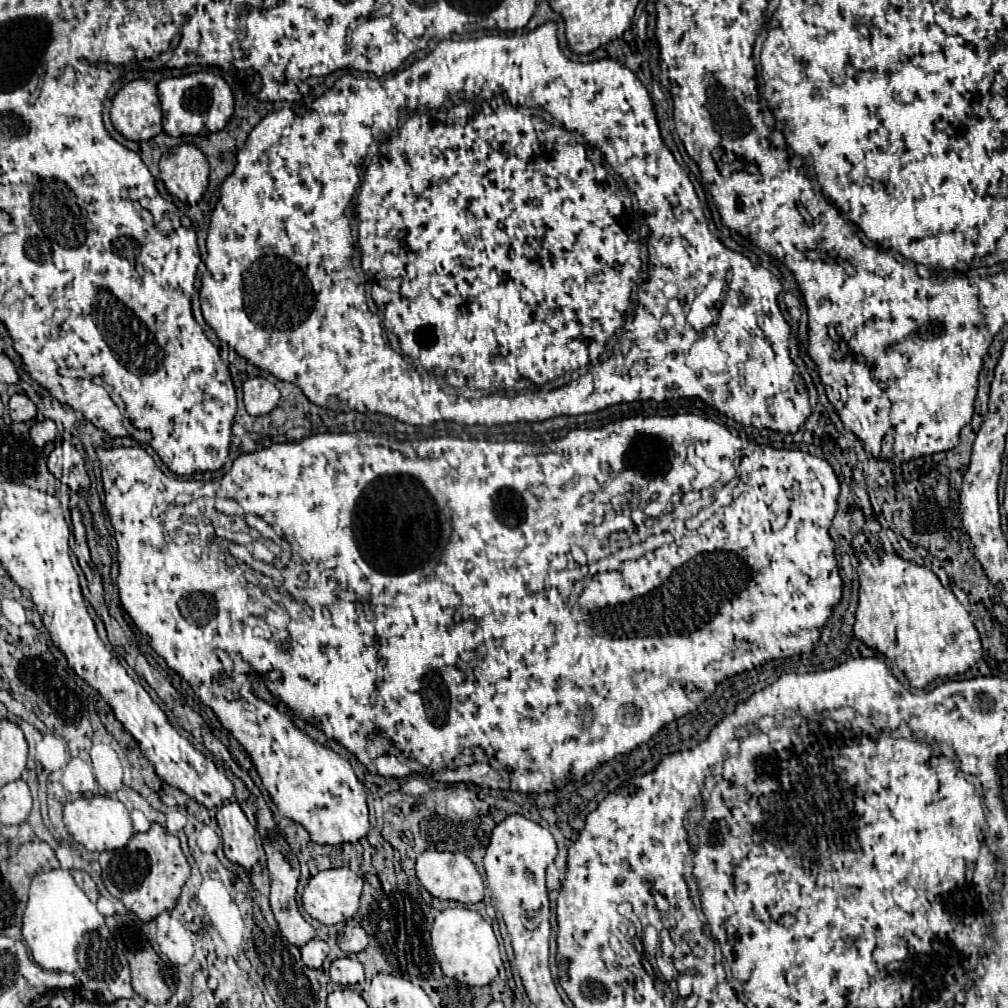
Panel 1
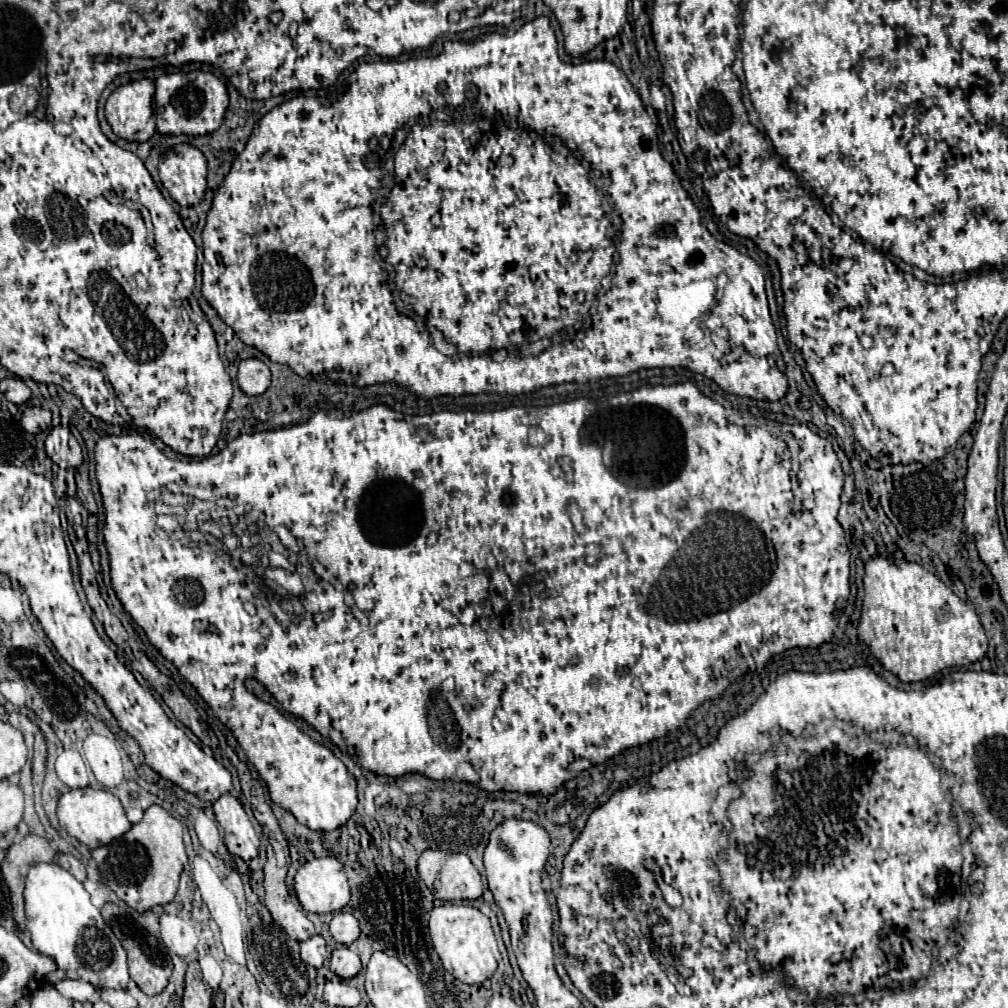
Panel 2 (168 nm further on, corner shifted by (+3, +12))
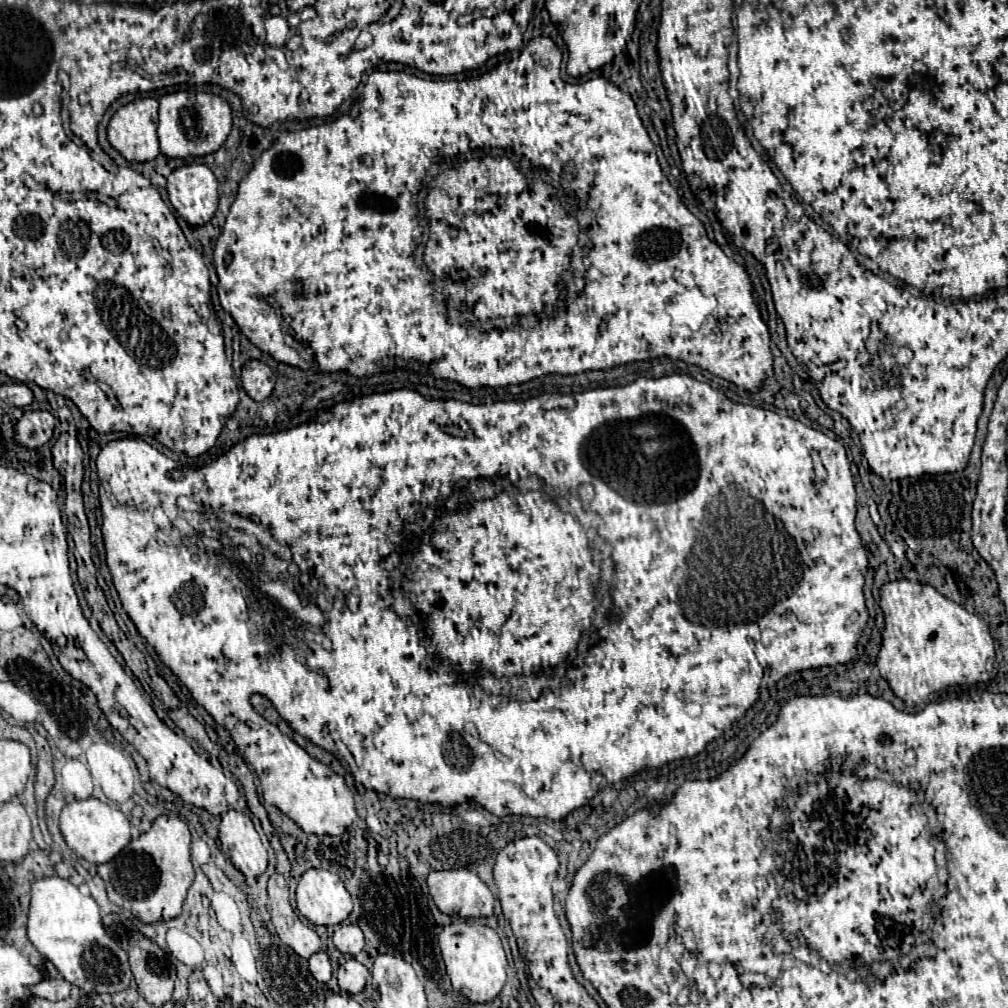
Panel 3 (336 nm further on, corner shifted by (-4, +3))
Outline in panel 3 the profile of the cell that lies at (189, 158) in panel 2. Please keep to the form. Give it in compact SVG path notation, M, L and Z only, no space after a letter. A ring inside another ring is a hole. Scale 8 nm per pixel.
M203 163L175 169L167 179L167 193L175 211L191 227L205 225L217 211L219 183Z

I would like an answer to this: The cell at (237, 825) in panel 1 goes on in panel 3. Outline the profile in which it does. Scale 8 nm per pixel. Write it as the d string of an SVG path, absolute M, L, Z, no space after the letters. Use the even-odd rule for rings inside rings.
M229 809L219 825L219 841L223 853L245 877L257 877L267 869L267 849L247 813Z

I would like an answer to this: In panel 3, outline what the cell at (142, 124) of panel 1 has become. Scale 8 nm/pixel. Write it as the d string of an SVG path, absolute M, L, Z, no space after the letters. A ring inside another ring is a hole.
M147 97L121 107L109 121L107 137L127 161L155 159L159 155L157 101Z

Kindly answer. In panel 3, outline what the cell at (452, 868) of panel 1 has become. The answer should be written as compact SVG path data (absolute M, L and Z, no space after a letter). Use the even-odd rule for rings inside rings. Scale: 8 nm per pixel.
M469 869L431 871L427 877L429 893L437 909L445 915L489 917L495 897L489 887Z

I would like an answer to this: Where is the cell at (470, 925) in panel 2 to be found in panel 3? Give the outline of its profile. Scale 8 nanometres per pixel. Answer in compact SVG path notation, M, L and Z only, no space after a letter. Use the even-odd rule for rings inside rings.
M477 921L451 923L439 933L439 947L447 975L457 993L465 995L471 1003L489 1003L501 993L507 979L507 957L497 931Z

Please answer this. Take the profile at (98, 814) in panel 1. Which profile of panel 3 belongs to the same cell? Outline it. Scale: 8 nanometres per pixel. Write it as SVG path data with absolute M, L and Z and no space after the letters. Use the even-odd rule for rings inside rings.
M95 797L67 803L59 815L59 829L65 843L75 851L75 855L95 865L111 861L131 841L129 819L117 807L109 807Z

